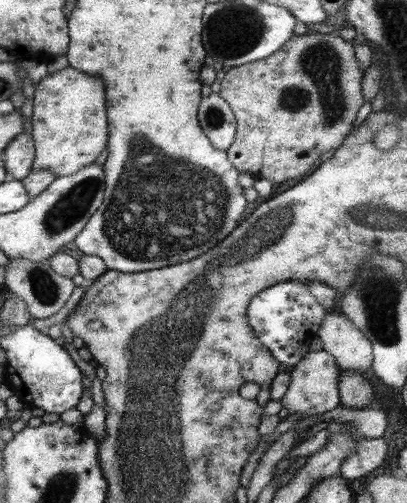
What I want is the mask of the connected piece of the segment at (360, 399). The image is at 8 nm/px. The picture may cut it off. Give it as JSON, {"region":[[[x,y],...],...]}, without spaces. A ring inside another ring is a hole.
{"region":[[[340,369],[338,381],[339,398],[345,407],[355,407],[356,410],[368,408],[372,398],[376,397],[374,389],[362,373]]]}

